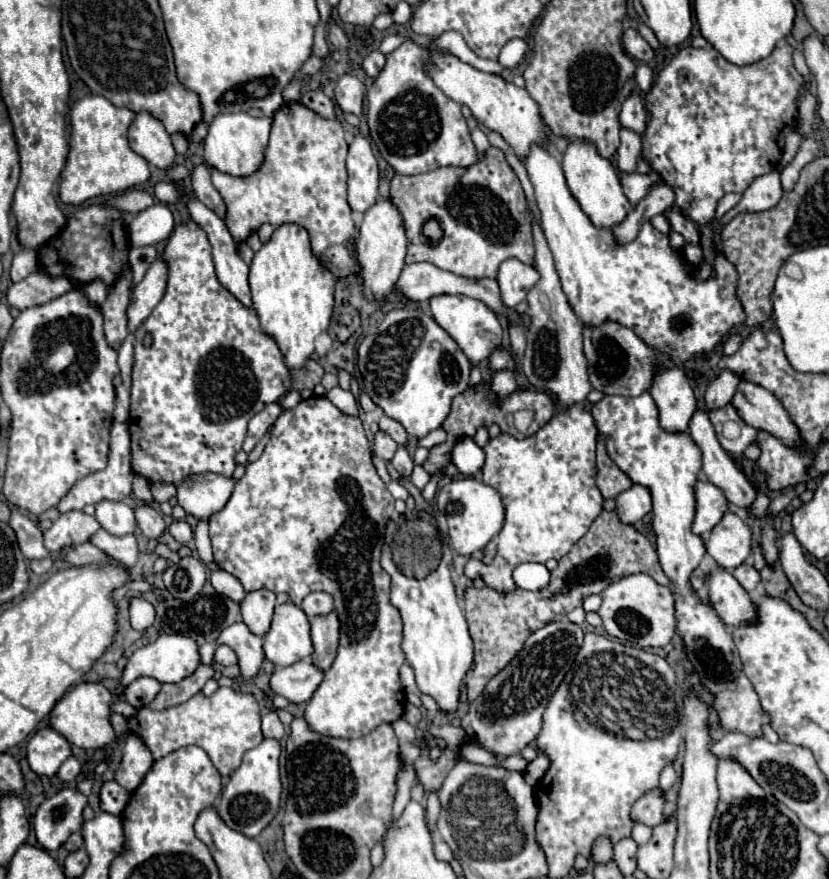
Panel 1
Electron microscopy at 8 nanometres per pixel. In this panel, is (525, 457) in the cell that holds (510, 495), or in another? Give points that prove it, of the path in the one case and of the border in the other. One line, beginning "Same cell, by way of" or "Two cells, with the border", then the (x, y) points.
Same cell, by way of (523, 488)

